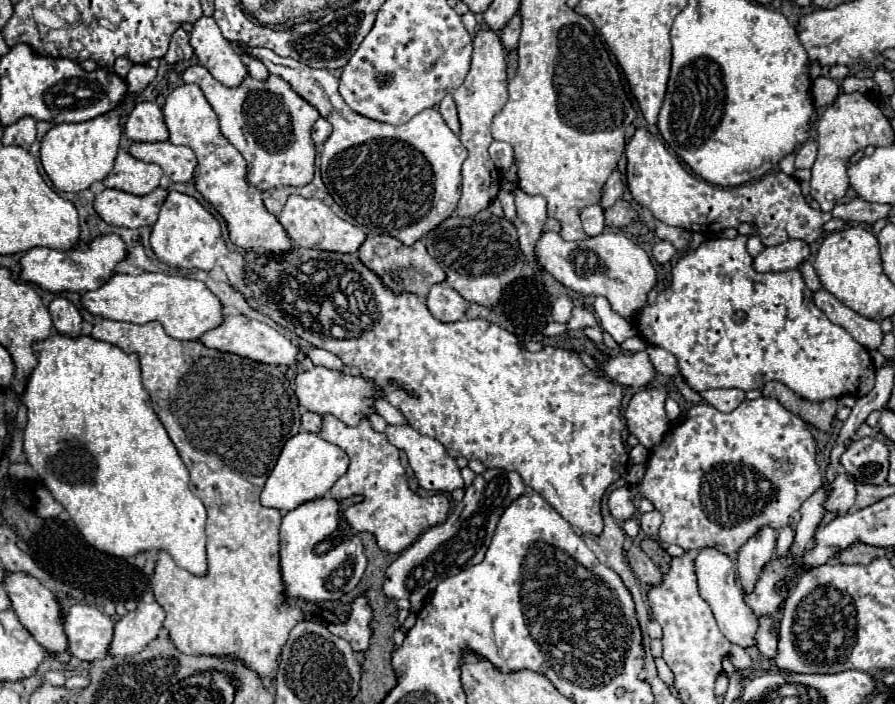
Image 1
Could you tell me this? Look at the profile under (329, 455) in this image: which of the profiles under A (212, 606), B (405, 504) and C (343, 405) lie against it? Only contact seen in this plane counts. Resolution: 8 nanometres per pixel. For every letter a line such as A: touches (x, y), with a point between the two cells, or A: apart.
A: touches (271, 472)
B: touches (343, 451)
C: apart

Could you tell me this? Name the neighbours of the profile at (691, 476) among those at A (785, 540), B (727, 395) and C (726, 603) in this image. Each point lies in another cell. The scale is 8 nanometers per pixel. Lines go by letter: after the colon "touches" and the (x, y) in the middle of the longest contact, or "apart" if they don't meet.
A: touches (784, 527)
B: touches (719, 409)
C: touches (717, 549)

